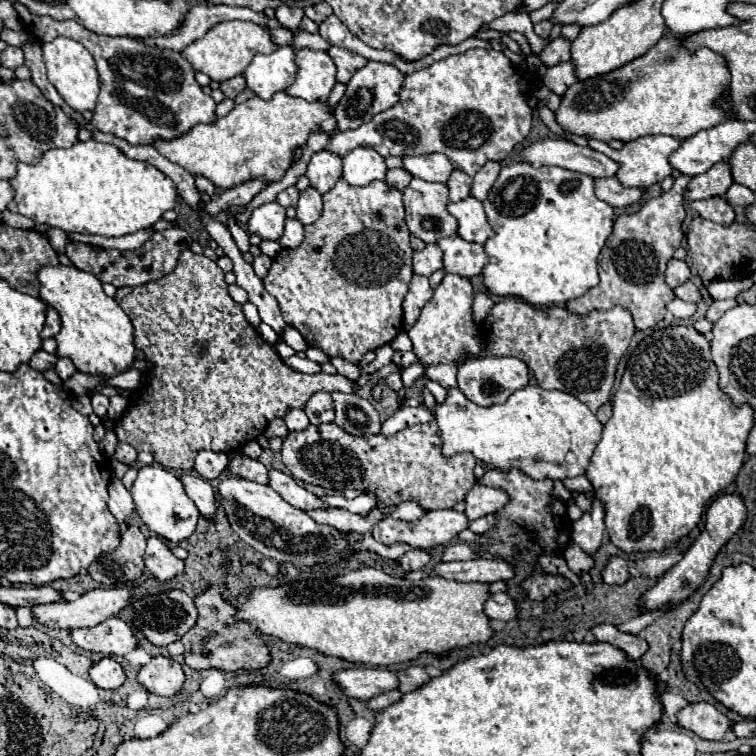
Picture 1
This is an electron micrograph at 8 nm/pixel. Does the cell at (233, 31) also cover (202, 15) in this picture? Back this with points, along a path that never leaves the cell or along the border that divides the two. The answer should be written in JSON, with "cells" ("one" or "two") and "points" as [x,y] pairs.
{"cells":"two","points":[[193,42],[198,40],[198,38],[203,38],[208,30],[211,30],[216,24],[220,24],[220,22],[241,20],[250,21],[260,26]]}

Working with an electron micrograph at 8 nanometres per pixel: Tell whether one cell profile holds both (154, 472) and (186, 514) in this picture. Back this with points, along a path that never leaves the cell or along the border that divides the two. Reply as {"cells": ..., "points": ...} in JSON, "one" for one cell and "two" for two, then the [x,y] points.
{"cells":"one","points":[[169,494]]}

